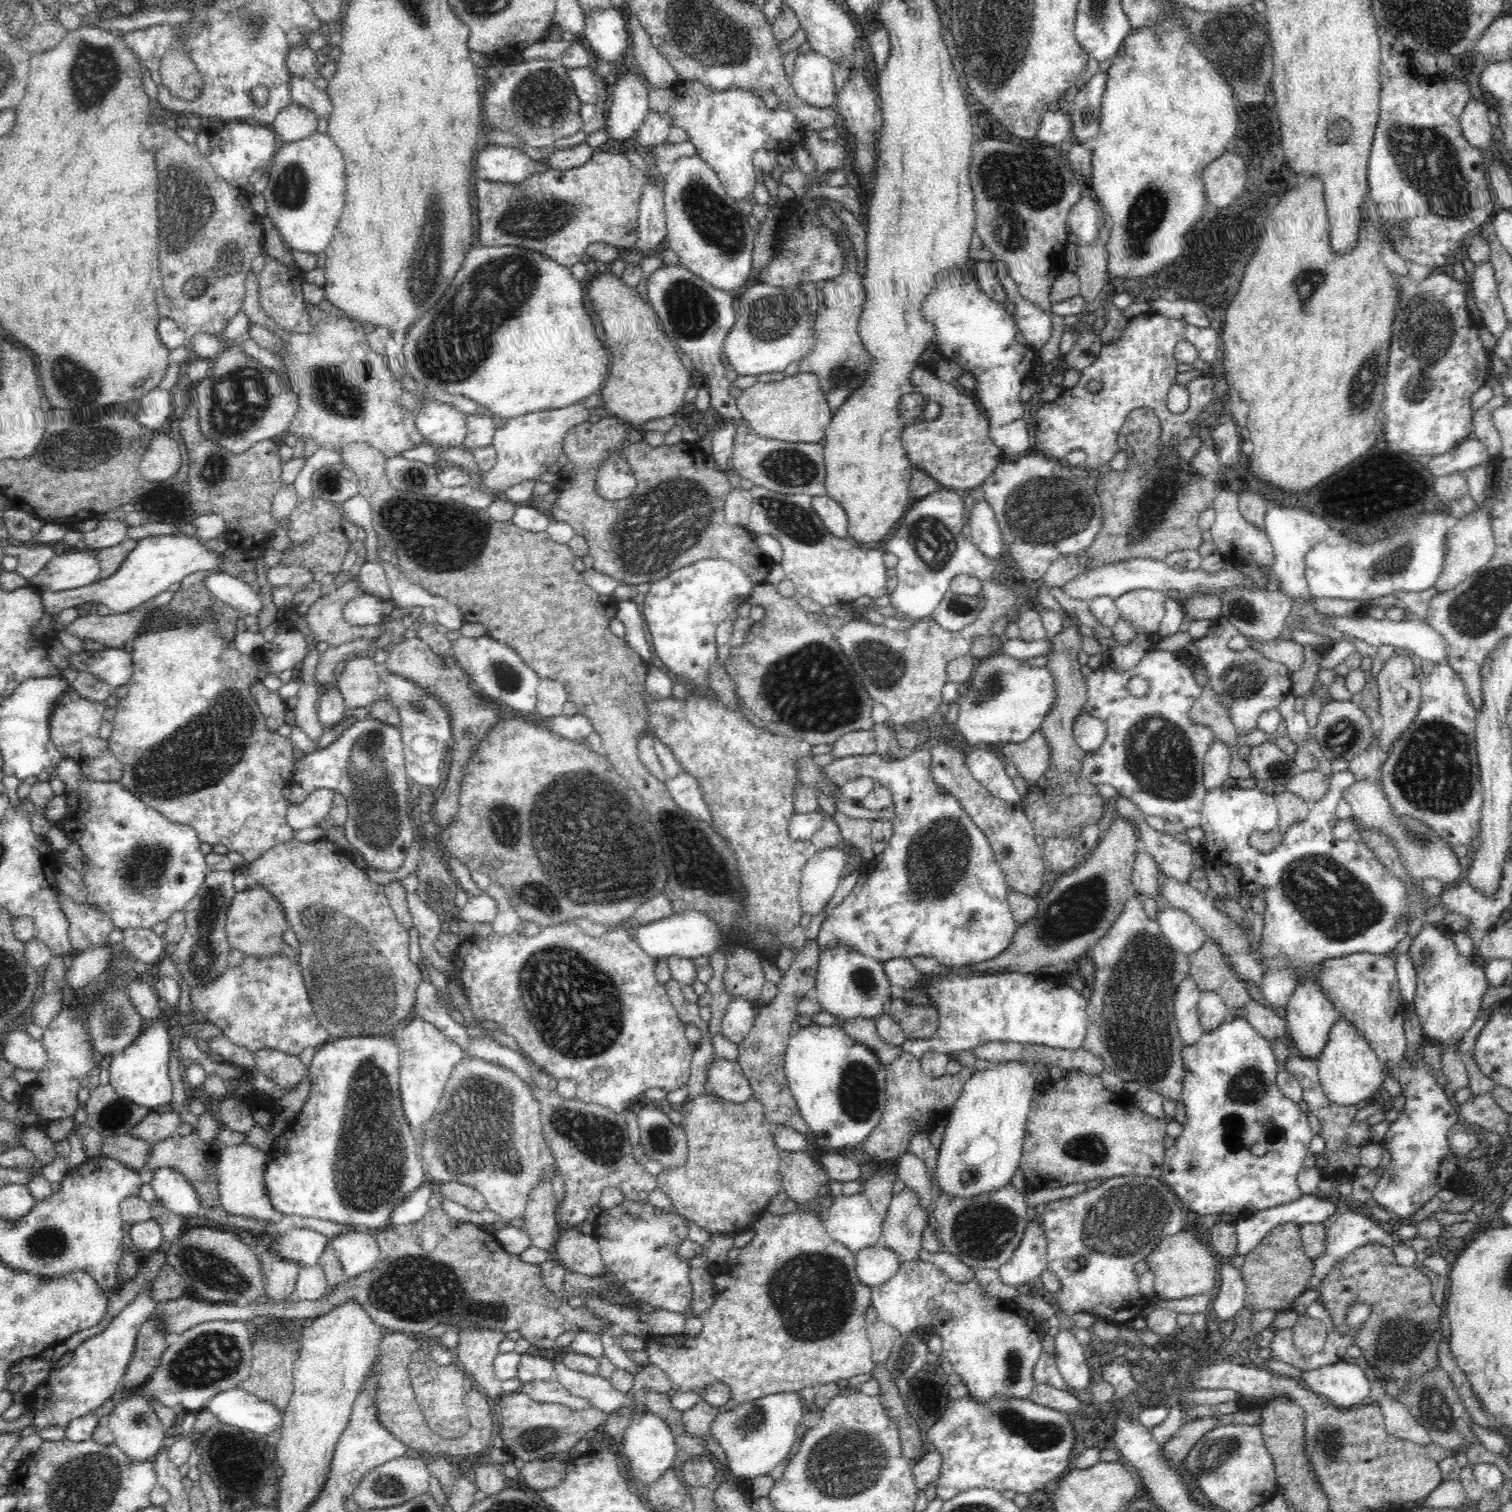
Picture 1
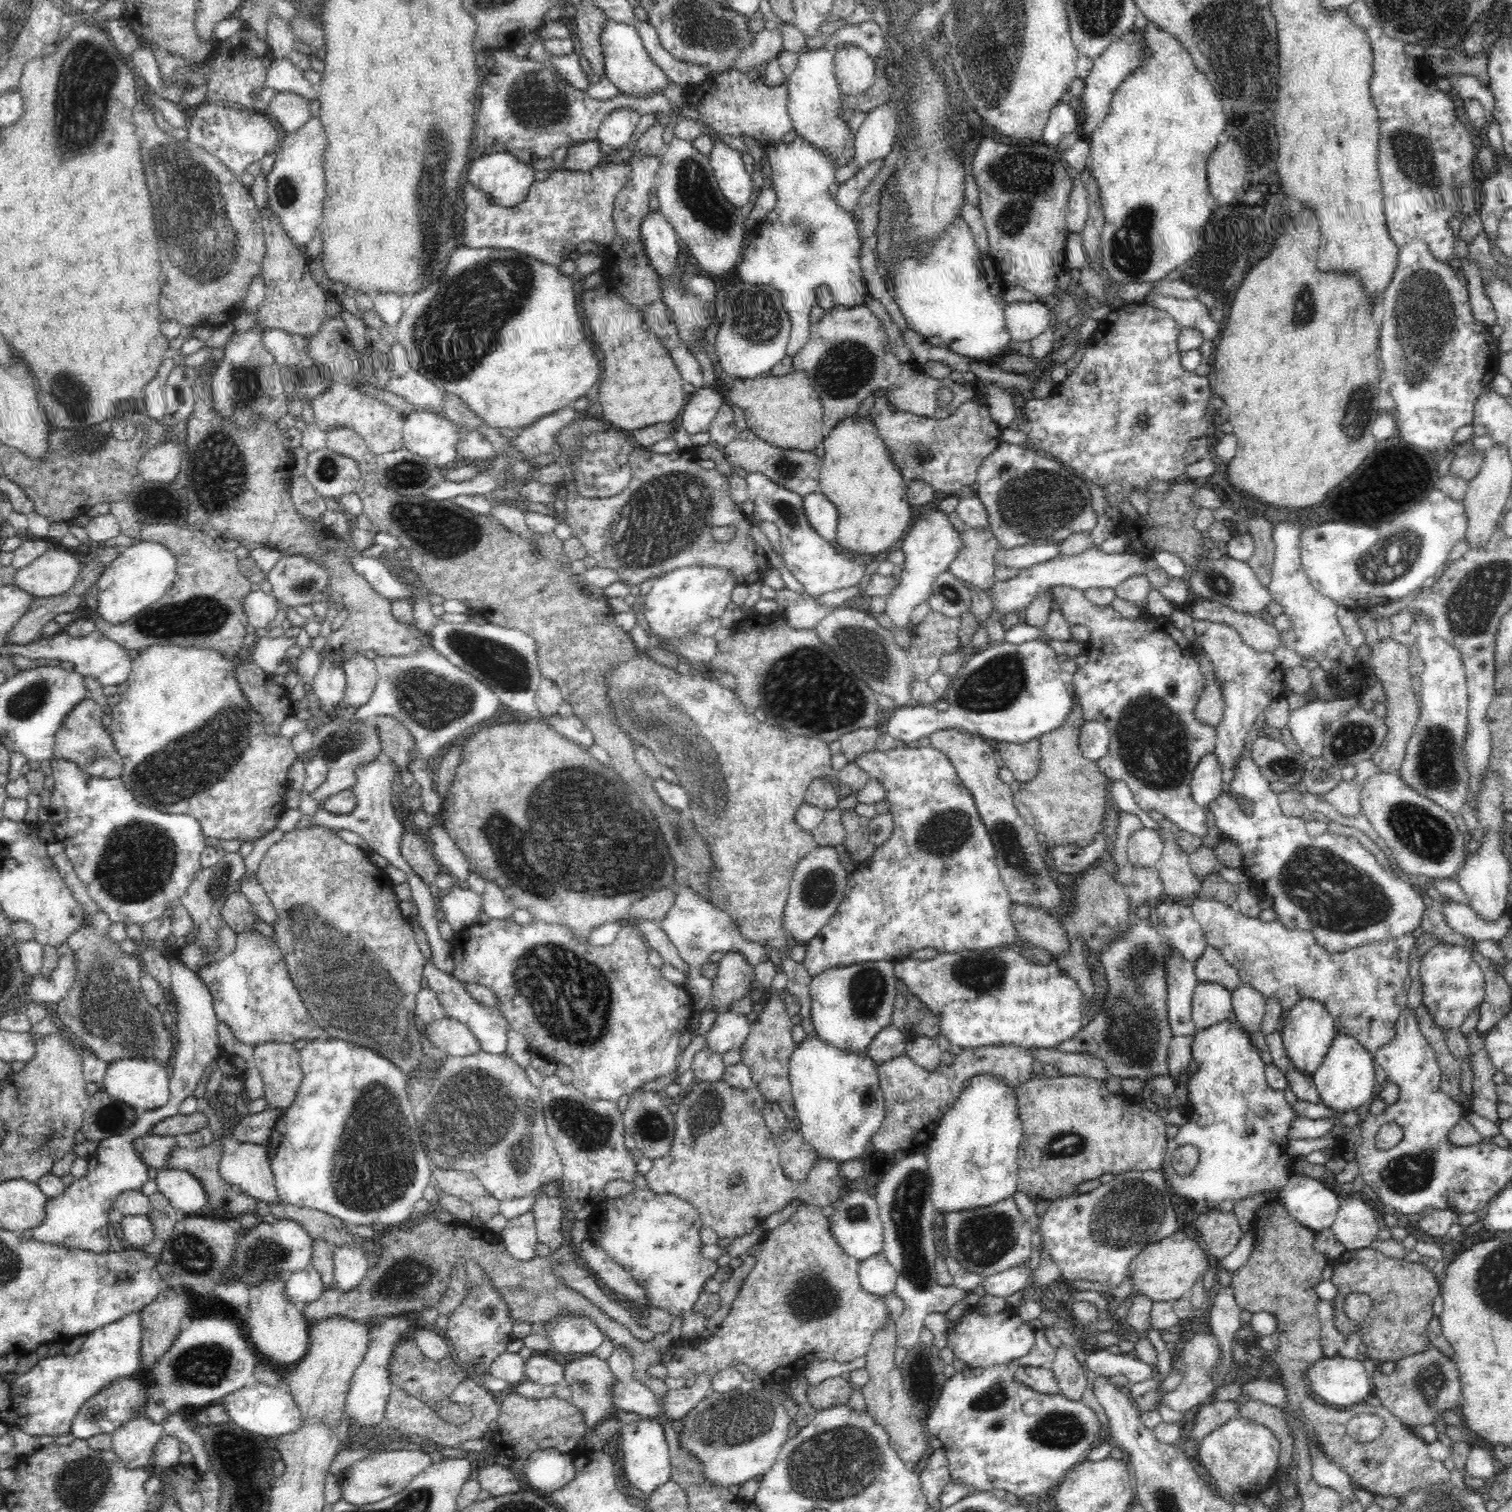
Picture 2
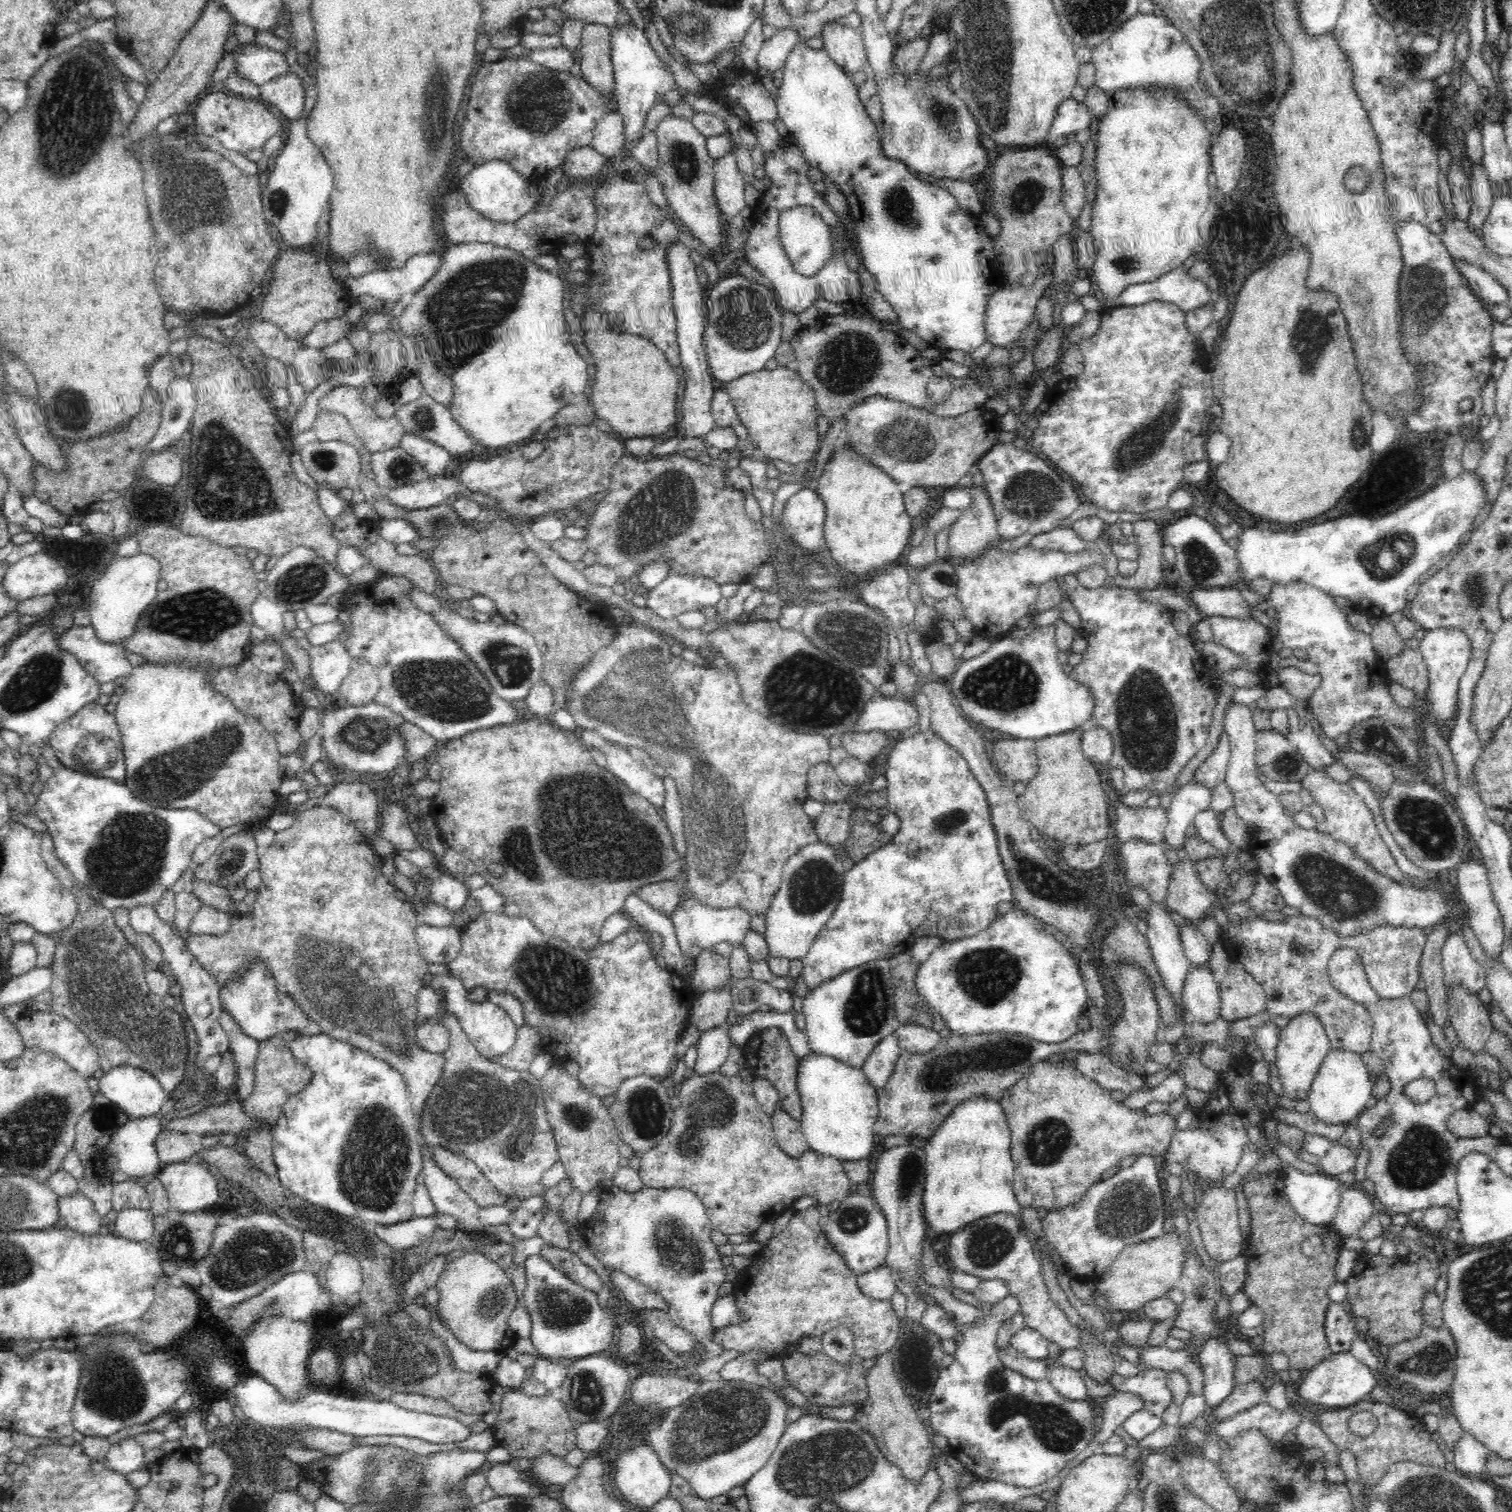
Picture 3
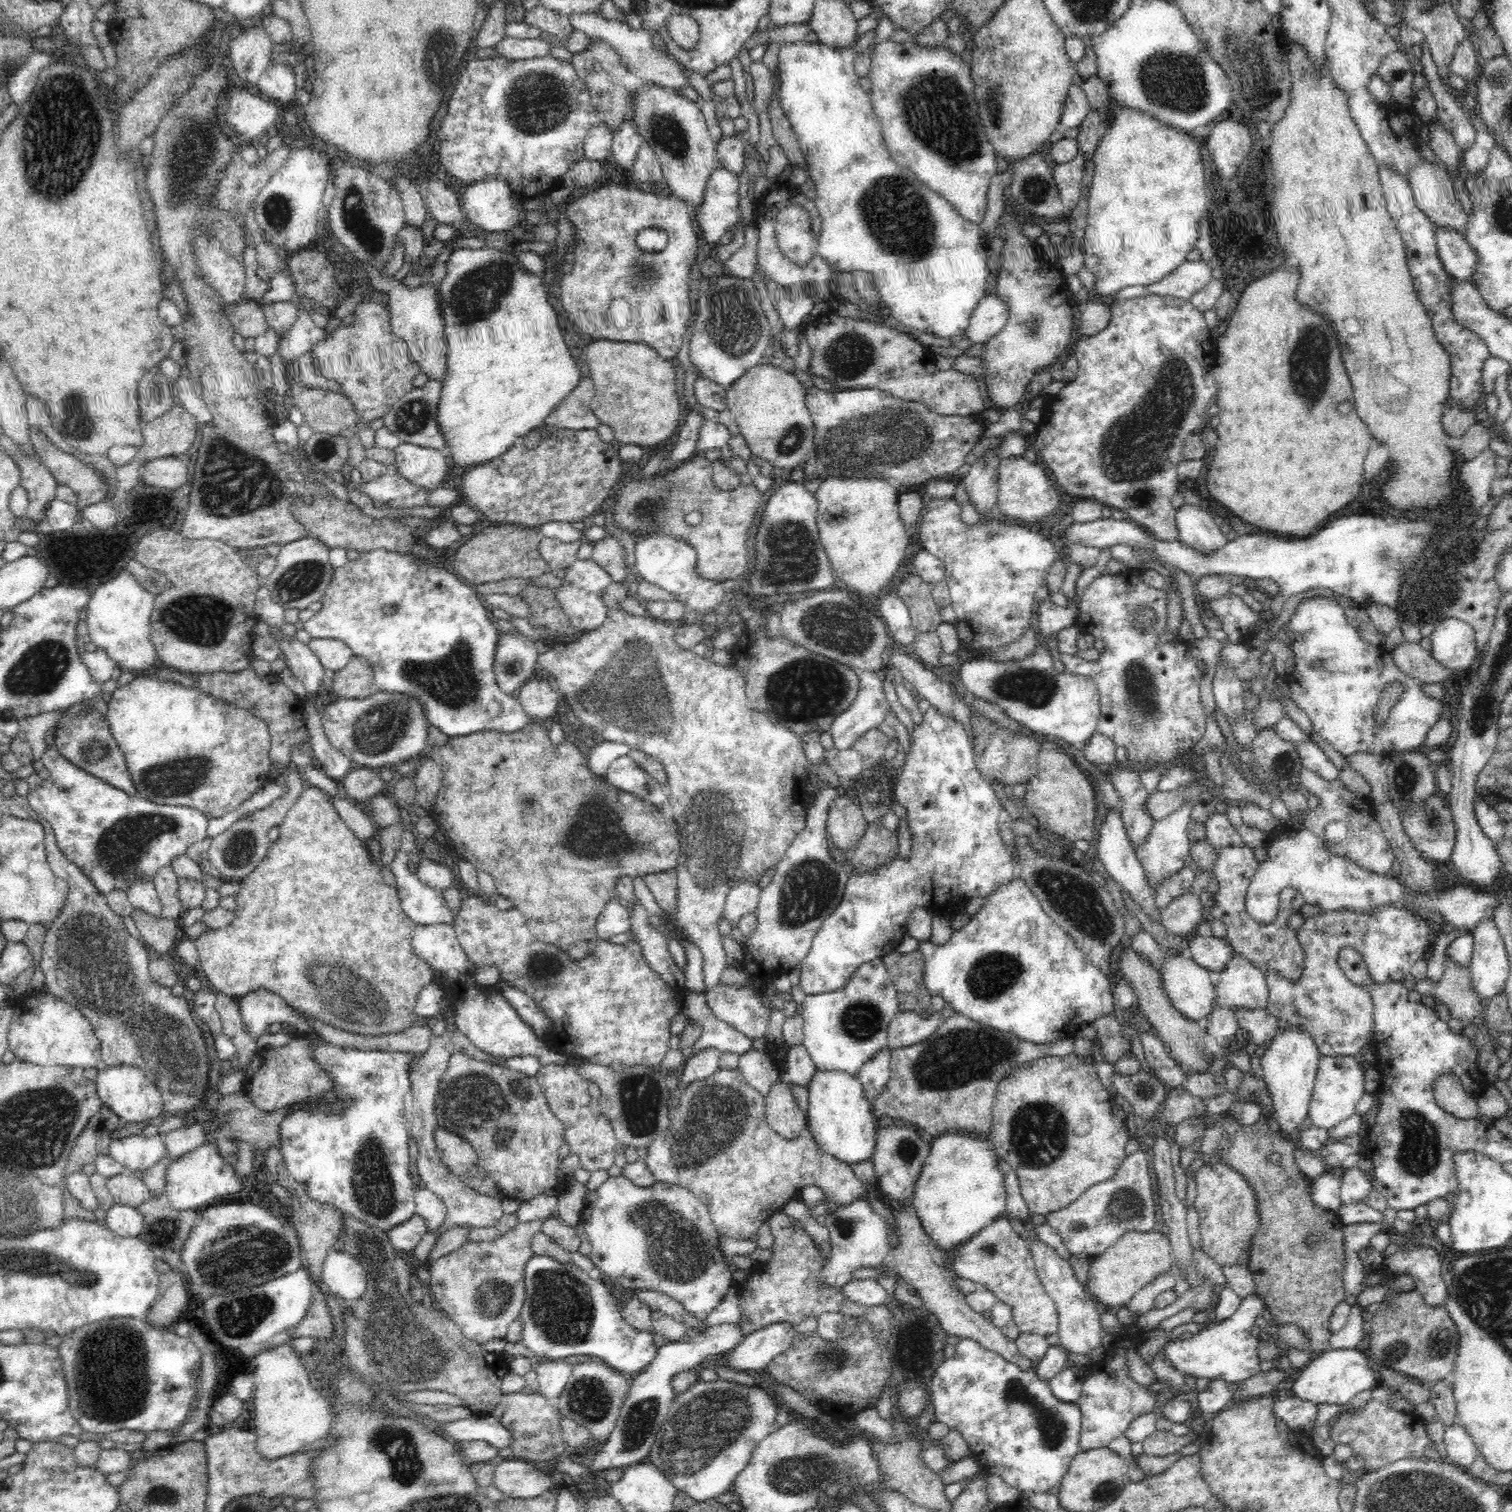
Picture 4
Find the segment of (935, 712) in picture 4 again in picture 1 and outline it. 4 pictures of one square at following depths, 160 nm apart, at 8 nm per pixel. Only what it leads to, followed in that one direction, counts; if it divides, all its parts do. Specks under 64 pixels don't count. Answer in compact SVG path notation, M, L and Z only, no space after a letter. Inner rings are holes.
M919 748L903 760L875 753L834 759L832 764L822 768L826 783L840 788L854 778L873 778L876 784L890 790L896 816L892 820L894 828L888 846L860 872L852 892L822 922L816 938L820 953L832 945L846 945L880 962L926 956L935 958L940 967L964 967L996 958L1011 945L1017 924L1007 901L1009 888L1001 867L995 862L990 843L964 812L960 800L940 791L931 774L931 752Z

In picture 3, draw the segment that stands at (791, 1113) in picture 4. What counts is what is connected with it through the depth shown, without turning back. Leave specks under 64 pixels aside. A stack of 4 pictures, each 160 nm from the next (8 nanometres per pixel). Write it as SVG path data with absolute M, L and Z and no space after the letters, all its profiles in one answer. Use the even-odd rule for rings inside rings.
M779 1106L772 1112L775 1141L780 1150L790 1158L800 1158L809 1148L801 1127L801 1119L792 1118L786 1110Z

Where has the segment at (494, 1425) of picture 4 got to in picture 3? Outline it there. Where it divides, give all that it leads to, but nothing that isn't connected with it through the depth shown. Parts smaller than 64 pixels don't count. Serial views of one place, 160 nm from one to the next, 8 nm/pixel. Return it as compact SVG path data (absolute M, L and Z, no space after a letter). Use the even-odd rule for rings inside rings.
M256 1374L243 1376L233 1388L237 1403L252 1422L264 1428L276 1430L298 1430L304 1426L312 1428L329 1428L352 1436L410 1436L420 1438L432 1444L450 1444L460 1442L471 1434L470 1427L458 1422L454 1418L434 1416L410 1412L392 1404L389 1400L372 1400L370 1398L352 1398L344 1395L309 1390L300 1395L296 1402L290 1402L278 1391Z

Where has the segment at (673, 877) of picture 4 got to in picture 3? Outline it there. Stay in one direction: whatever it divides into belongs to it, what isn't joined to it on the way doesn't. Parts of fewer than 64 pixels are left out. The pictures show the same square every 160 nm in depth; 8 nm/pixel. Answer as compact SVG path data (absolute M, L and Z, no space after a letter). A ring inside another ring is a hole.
M676 878L648 883L646 886L640 886L636 893L654 910L662 912L666 916L669 916L680 902L679 883Z

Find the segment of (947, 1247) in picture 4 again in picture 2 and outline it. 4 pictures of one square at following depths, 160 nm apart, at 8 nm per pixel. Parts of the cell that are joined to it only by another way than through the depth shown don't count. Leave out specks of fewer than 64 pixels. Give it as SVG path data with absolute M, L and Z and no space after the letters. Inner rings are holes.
M992 1074L972 1077L952 1108L941 1118L938 1130L925 1145L932 1177L932 1201L937 1212L952 1214L1002 1202L1017 1191L1022 1121L1014 1087Z

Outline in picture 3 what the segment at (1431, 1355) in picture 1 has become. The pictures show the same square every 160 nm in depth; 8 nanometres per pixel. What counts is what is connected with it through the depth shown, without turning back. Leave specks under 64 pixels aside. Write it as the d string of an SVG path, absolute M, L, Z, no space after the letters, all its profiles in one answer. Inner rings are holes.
M1360 1253L1352 1274L1343 1282L1346 1286L1347 1299L1355 1318L1364 1316L1368 1321L1365 1336L1373 1338L1379 1345L1392 1347L1420 1335L1423 1326L1422 1300L1426 1292L1435 1288L1440 1278L1439 1262L1431 1257L1420 1257L1418 1262L1410 1263L1398 1255L1392 1258L1382 1254Z

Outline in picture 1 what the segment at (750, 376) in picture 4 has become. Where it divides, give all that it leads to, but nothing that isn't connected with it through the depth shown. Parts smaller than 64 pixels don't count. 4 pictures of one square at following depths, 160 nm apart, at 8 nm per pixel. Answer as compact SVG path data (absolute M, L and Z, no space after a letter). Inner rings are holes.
M799 373L772 383L757 382L744 389L736 400L737 409L762 438L797 443L822 443L832 409L816 374Z

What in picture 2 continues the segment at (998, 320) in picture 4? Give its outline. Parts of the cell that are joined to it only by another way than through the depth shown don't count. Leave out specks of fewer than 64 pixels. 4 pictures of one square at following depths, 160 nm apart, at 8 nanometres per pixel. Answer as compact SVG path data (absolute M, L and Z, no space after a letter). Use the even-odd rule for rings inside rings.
M1040 301L1006 303L1004 315L1010 339L1018 342L1047 335L1054 321L1050 304Z

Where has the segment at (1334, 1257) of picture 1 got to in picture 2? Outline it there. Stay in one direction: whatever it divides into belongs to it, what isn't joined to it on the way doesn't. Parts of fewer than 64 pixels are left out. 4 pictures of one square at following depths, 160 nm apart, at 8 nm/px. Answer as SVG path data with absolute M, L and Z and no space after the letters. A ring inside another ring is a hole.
M1355 1193L1341 1201L1331 1230L1346 1250L1370 1247L1382 1229L1380 1211L1362 1195Z

